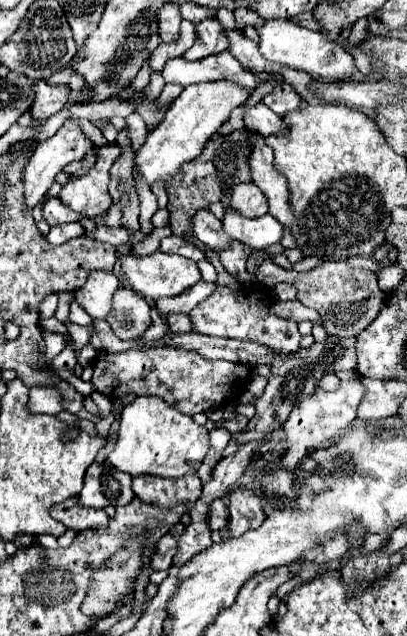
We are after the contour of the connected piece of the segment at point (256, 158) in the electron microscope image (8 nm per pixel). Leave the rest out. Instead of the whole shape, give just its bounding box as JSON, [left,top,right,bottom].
[246,129,294,229]

